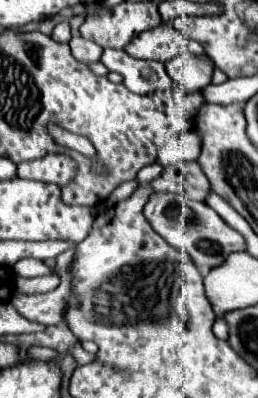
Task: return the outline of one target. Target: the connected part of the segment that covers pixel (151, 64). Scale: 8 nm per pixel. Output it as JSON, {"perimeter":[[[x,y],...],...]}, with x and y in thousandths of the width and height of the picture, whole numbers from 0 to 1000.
{"perimeter":[[[399,123],[391,158],[422,178],[453,178],[477,188],[477,214],[500,229],[566,239],[601,229],[674,229],[682,216],[647,188],[640,163],[609,153],[554,153],[554,148],[508,148],[484,128],[446,123]]]}

